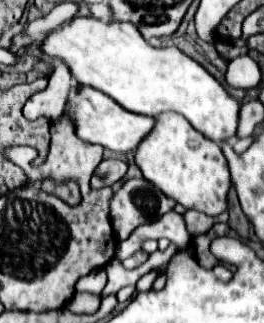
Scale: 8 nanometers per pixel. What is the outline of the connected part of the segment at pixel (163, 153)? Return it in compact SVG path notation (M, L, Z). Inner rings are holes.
M175 112L157 116L153 132L149 132L135 150L135 164L149 182L185 208L195 208L209 216L227 210L227 192L231 188L227 160L219 144L201 136L183 116L177 116Z

